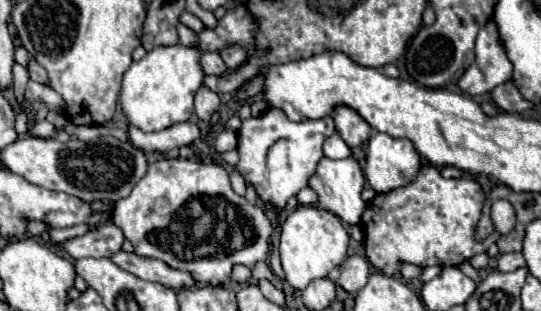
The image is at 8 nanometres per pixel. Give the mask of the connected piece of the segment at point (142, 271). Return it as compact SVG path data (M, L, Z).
M119 250L111 256L111 260L139 276L141 280L151 280L151 282L159 282L163 286L169 286L169 288L175 288L175 290L181 290L181 288L193 288L197 284L197 280L189 274L189 272L183 272L183 270L175 270L171 266L167 266L165 262L161 260L153 260L153 258L145 258L145 256L137 256L135 252L125 252L125 250Z

